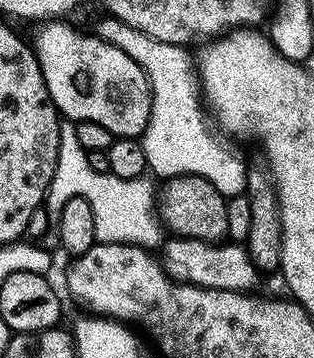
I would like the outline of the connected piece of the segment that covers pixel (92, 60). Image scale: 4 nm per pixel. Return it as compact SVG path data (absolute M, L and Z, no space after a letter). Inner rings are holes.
M47 21L40 27L43 28L33 38L35 56L39 58L49 97L60 116L67 121L97 121L97 125L105 125L105 129L109 129L112 137L134 139L142 136L151 112L151 82L141 65L128 53L99 39L94 33L82 35L67 21Z

